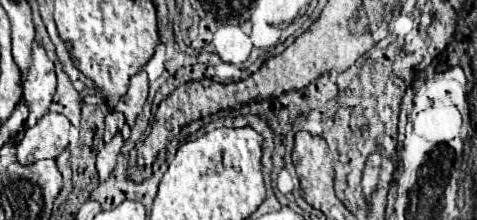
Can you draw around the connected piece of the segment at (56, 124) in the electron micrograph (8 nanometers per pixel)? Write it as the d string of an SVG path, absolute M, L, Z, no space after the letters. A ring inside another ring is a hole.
M47 111L31 129L25 131L17 145L17 161L31 165L39 159L57 159L69 143L69 119L61 113Z

